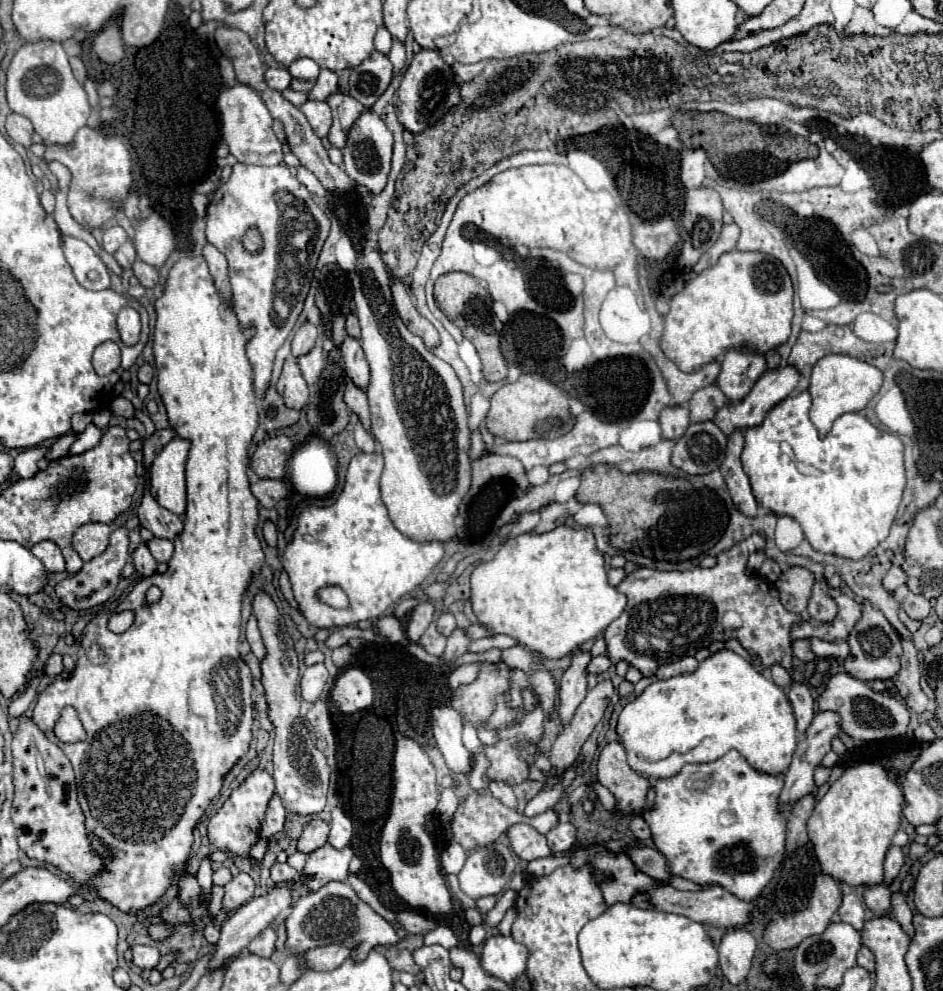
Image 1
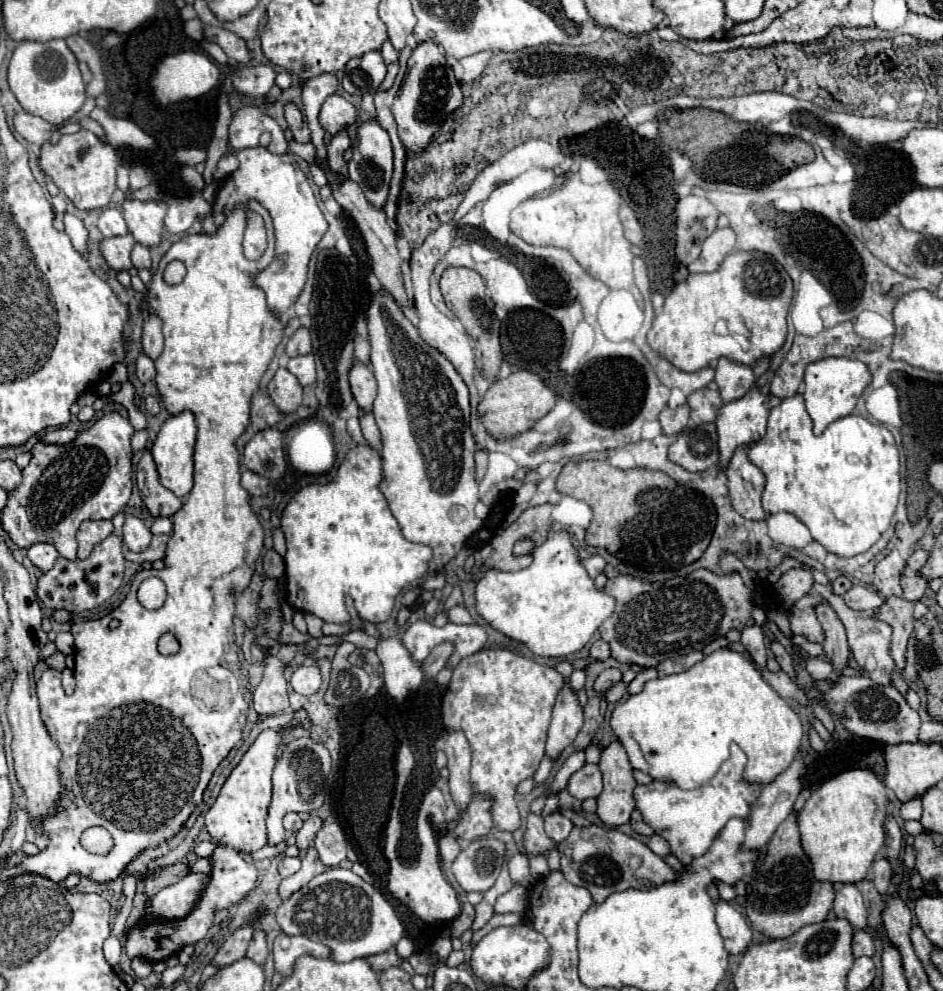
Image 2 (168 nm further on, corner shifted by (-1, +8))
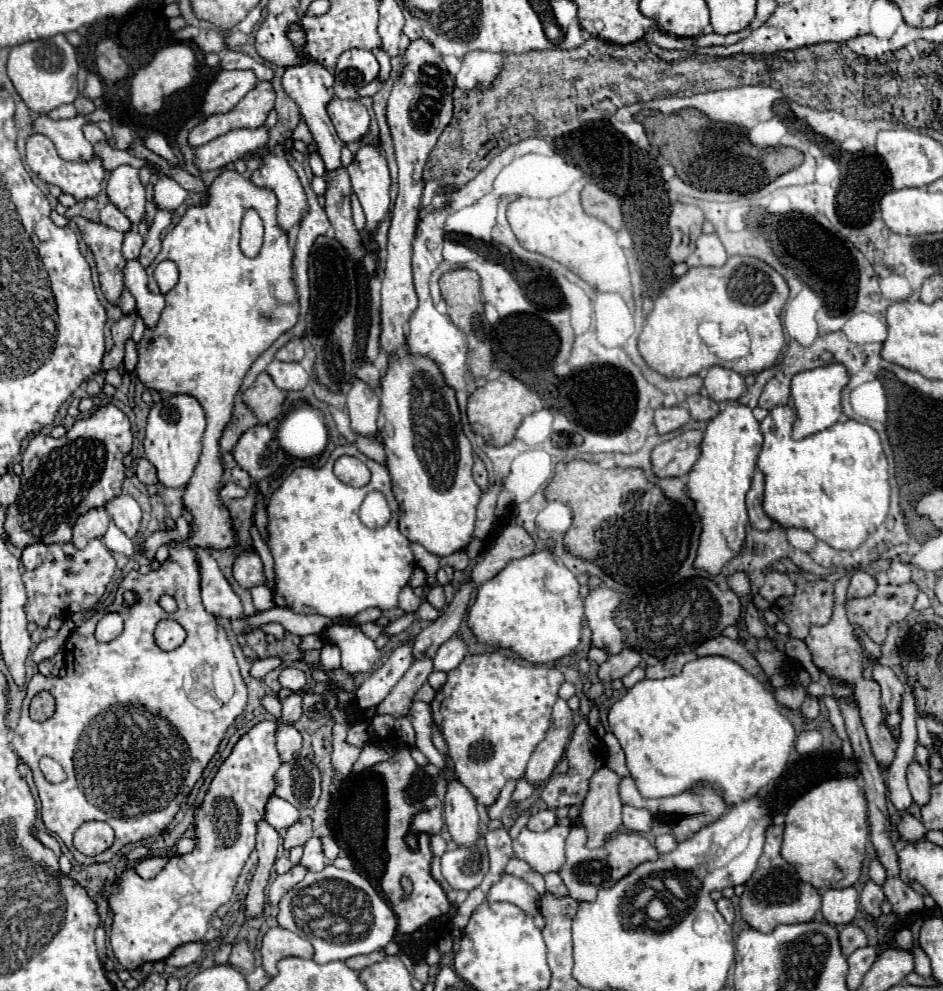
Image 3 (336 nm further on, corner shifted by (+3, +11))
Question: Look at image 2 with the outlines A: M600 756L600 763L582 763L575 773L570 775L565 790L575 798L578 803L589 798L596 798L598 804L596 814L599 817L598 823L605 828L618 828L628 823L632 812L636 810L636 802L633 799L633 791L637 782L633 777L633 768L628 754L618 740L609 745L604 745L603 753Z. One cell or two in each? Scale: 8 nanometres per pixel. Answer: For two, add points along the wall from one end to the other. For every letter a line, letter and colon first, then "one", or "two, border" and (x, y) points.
A: two, border (598, 764), (602, 787), (596, 798)

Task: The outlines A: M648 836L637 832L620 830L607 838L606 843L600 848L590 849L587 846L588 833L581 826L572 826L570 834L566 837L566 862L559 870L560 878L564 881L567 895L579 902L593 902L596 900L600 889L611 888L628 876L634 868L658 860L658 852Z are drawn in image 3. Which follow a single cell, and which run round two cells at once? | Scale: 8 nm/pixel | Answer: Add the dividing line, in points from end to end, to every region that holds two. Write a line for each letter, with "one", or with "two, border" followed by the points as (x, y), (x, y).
A: one

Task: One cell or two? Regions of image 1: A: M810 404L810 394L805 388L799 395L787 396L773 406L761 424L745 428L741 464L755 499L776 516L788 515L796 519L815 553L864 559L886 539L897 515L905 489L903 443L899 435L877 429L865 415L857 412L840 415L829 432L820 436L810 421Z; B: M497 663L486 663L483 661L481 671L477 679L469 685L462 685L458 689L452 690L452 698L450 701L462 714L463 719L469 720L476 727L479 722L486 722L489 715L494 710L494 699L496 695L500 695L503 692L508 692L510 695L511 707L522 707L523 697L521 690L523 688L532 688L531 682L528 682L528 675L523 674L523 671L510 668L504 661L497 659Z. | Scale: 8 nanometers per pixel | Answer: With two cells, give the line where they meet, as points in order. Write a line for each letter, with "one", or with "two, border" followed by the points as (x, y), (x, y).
A: one
B: one

